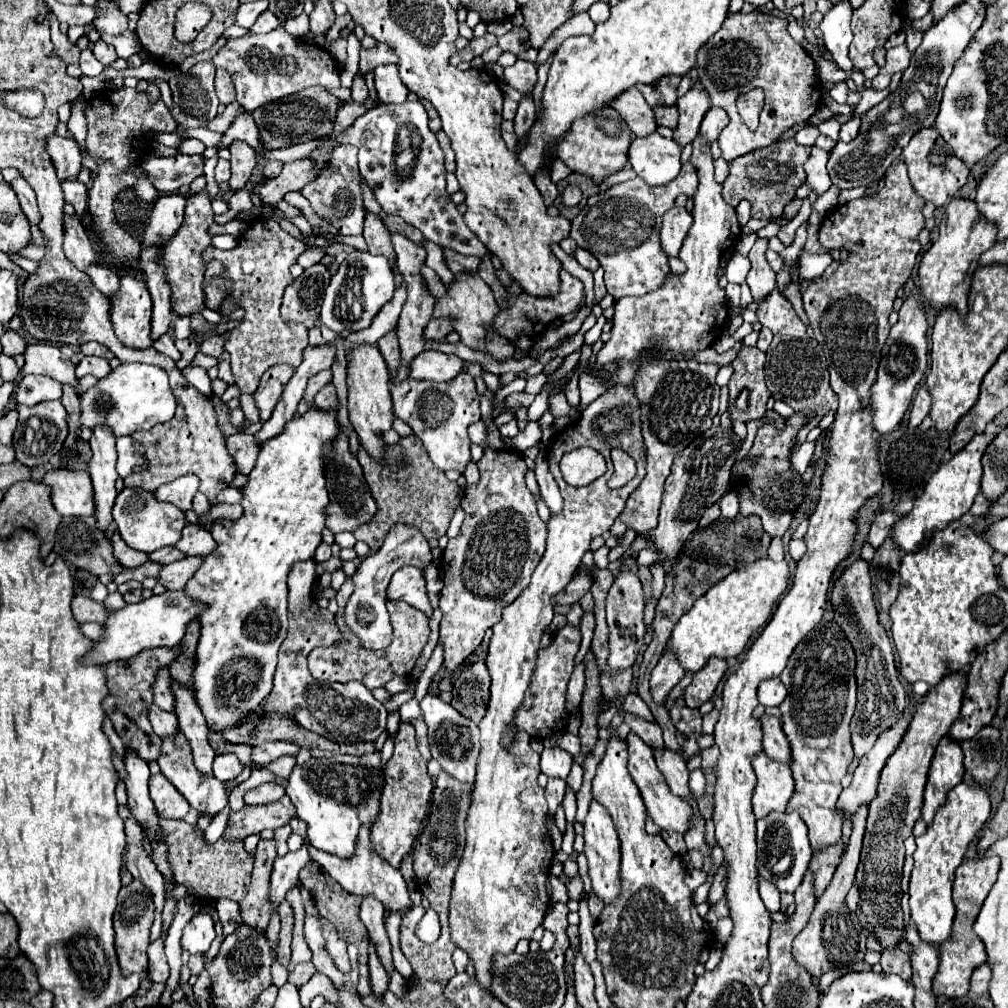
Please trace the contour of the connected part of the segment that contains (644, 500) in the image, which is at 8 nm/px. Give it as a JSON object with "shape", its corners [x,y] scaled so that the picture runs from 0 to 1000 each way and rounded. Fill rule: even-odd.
{"shape":[[[653,357],[653,359],[637,359],[637,365],[631,373],[629,385],[631,395],[637,407],[637,433],[641,440],[643,460],[641,472],[635,482],[625,490],[621,504],[611,514],[605,528],[615,532],[623,524],[635,524],[635,528],[645,528],[653,520],[653,506],[657,500],[659,476],[665,470],[667,454],[673,446],[679,446],[692,431],[706,423],[706,415],[712,409],[712,391],[714,383],[710,381],[710,361],[694,361],[690,357]]]}

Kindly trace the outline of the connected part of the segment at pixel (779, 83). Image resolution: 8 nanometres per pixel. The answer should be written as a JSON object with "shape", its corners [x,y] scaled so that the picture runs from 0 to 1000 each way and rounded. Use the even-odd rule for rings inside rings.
{"shape":[[[758,12],[722,14],[716,28],[692,50],[692,75],[702,89],[706,103],[718,107],[724,115],[724,123],[712,137],[716,157],[720,161],[726,161],[728,157],[746,149],[764,145],[774,137],[776,131],[792,121],[800,121],[813,103],[815,85],[810,77],[808,60],[794,44],[786,40],[780,28],[782,22],[778,18],[770,18]],[[746,87],[756,87],[760,93],[754,125],[750,129],[744,129],[730,109],[732,93]]]}

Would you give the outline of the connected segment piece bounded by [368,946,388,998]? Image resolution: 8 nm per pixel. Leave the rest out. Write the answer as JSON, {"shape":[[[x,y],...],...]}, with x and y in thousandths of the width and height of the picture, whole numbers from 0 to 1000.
{"shape":[[[367,938],[367,972],[369,972],[369,984],[375,988],[375,990],[379,990],[379,986],[381,986],[381,982],[385,980],[385,968],[383,968],[383,964],[381,964],[381,960],[379,960],[379,956],[377,956],[377,952],[375,952],[375,948],[373,948],[373,944],[371,944],[371,940]]]}

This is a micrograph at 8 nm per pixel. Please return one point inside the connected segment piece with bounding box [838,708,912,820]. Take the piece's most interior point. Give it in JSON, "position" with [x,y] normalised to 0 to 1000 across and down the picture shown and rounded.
{"position":[857,781]}

